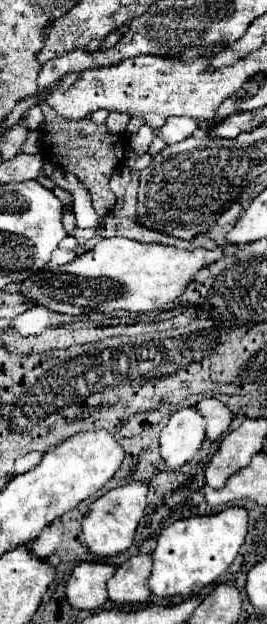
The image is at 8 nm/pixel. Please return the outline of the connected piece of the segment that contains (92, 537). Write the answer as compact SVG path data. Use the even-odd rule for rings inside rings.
M129 483L123 487L115 487L107 491L103 497L95 499L83 517L83 533L85 533L89 551L103 559L115 557L127 551L133 545L135 529L139 525L139 519L145 515L145 507L147 507L147 485L145 483Z

